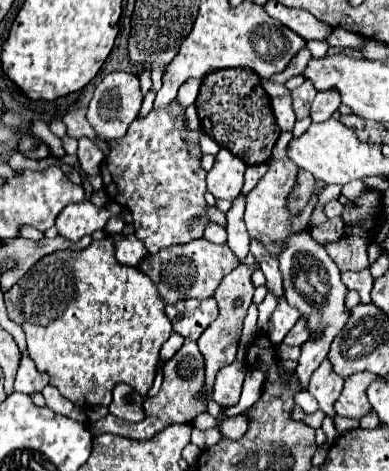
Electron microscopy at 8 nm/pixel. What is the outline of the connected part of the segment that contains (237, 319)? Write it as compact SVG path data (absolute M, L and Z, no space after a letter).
M256 260L256 264L248 266L248 264L240 264L234 272L230 272L224 282L218 286L214 298L218 302L218 308L220 308L220 314L218 318L202 332L202 336L198 338L198 346L200 346L200 352L206 360L206 386L208 386L208 392L212 392L212 386L214 386L214 376L220 368L228 366L234 362L236 358L236 348L238 348L238 340L240 340L240 332L242 332L242 322L246 318L246 310L252 302L252 294L254 294L254 284L252 284L252 274L260 268L260 262Z

